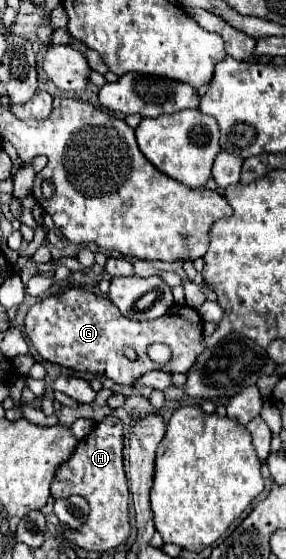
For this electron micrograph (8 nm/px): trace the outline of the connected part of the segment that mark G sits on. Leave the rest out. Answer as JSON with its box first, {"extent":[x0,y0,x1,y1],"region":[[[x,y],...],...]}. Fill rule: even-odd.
{"extent":[26,288,206,386],"region":[[[70,288],[62,294],[52,294],[34,304],[26,314],[26,334],[44,360],[72,368],[76,372],[104,376],[122,386],[132,386],[138,376],[150,370],[188,372],[196,358],[206,350],[202,342],[202,318],[190,306],[172,306],[162,318],[136,322],[124,318],[108,298],[76,288]],[[154,342],[160,342],[172,350],[170,362],[160,366],[148,358],[144,344],[148,350],[148,346]],[[128,346],[138,354],[144,354],[144,358],[138,358],[134,362],[128,360],[124,356],[124,348]]]}

